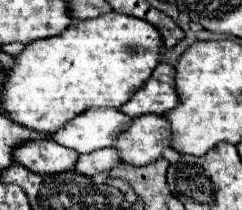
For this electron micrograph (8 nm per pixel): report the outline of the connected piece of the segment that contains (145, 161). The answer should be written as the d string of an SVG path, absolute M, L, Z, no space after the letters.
M141 115L133 121L133 127L121 135L115 143L117 151L121 151L121 161L131 165L149 165L163 157L163 151L171 147L171 123L165 115Z

